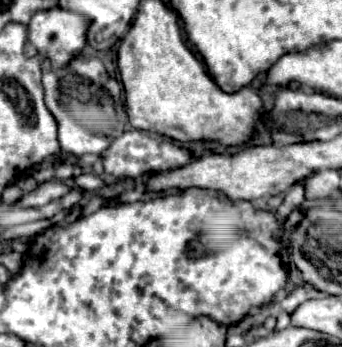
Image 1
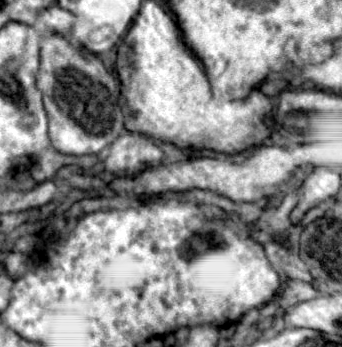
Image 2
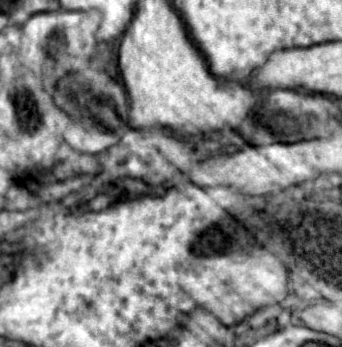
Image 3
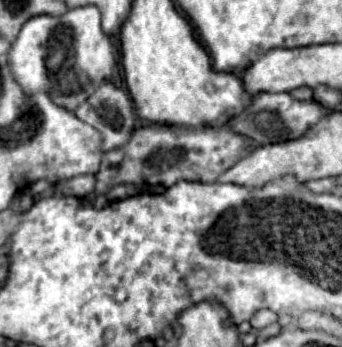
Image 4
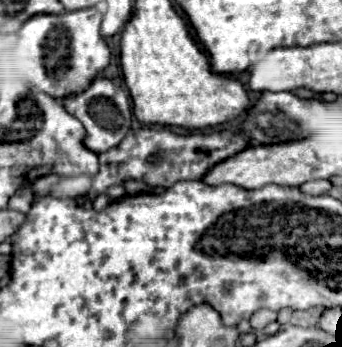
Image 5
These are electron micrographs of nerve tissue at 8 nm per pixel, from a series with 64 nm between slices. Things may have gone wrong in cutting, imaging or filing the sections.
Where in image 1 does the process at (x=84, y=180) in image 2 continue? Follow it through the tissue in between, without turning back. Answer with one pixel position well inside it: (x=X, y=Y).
(x=87, y=182)

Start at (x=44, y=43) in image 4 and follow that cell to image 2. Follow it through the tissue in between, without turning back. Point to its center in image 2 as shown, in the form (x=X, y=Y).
(x=54, y=19)

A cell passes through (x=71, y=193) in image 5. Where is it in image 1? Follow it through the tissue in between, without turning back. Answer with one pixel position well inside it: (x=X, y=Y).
(x=48, y=192)

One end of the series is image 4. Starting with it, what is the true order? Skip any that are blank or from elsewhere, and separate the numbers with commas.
4, 5, 3, 1, 2

